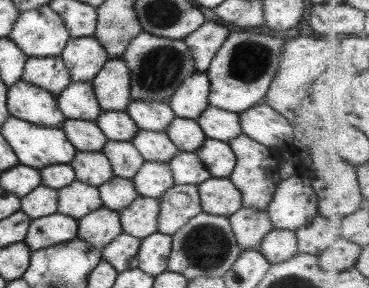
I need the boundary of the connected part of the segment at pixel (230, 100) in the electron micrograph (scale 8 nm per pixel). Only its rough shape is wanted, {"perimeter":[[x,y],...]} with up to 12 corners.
{"perimeter":[[229,31],[204,71],[208,105],[261,103],[283,41]]}

